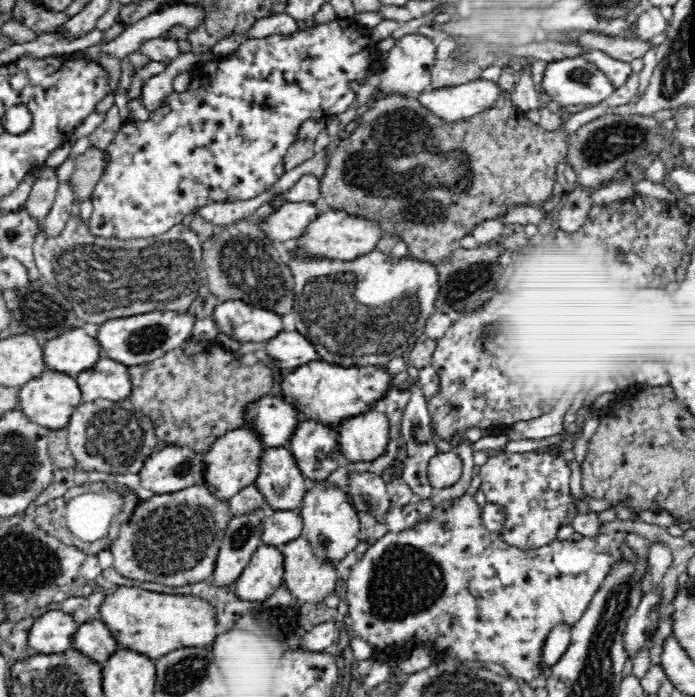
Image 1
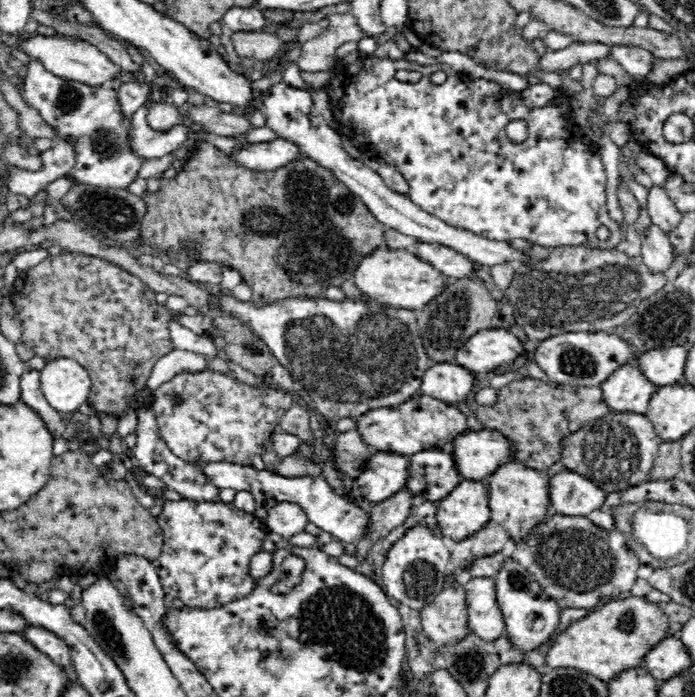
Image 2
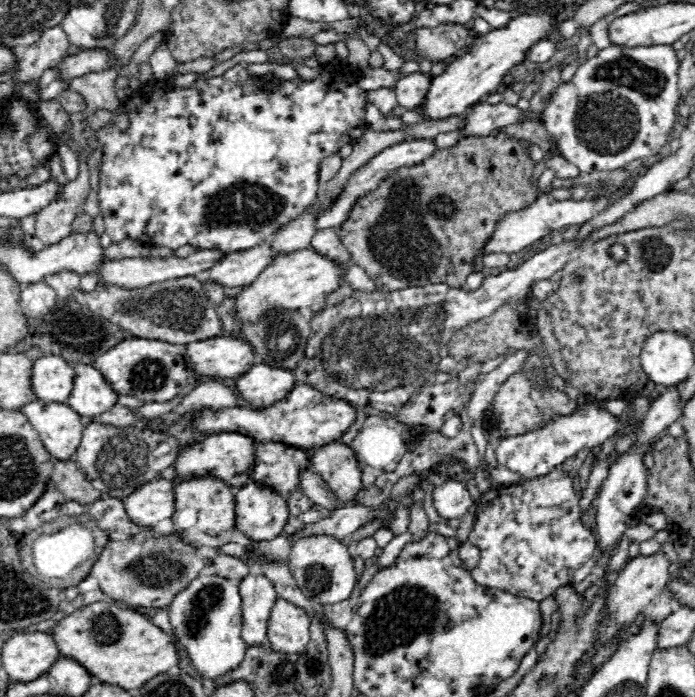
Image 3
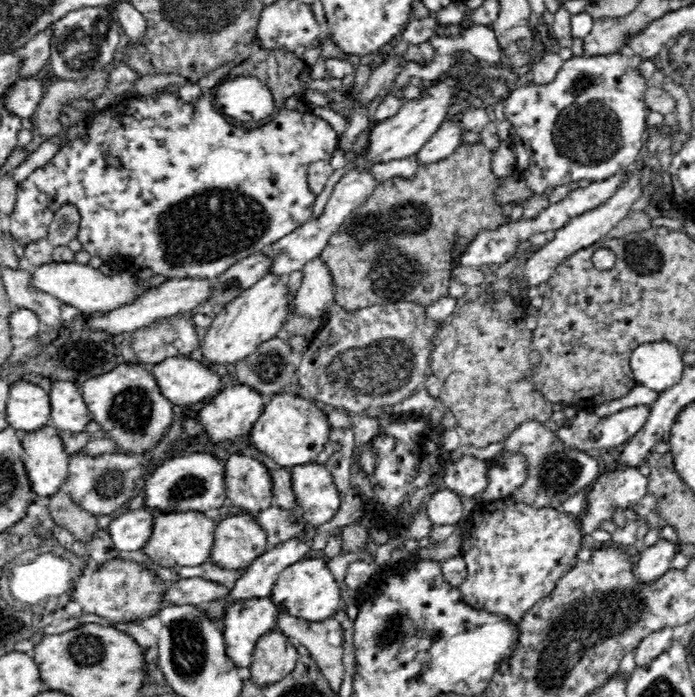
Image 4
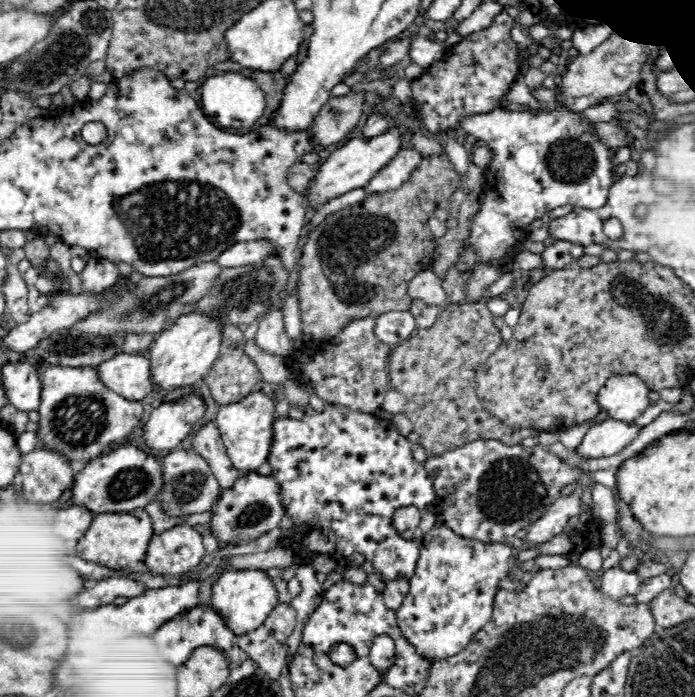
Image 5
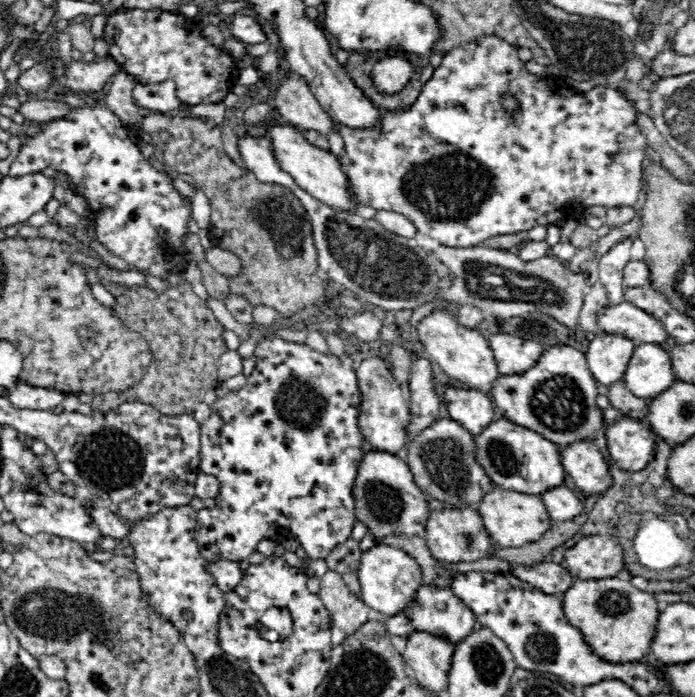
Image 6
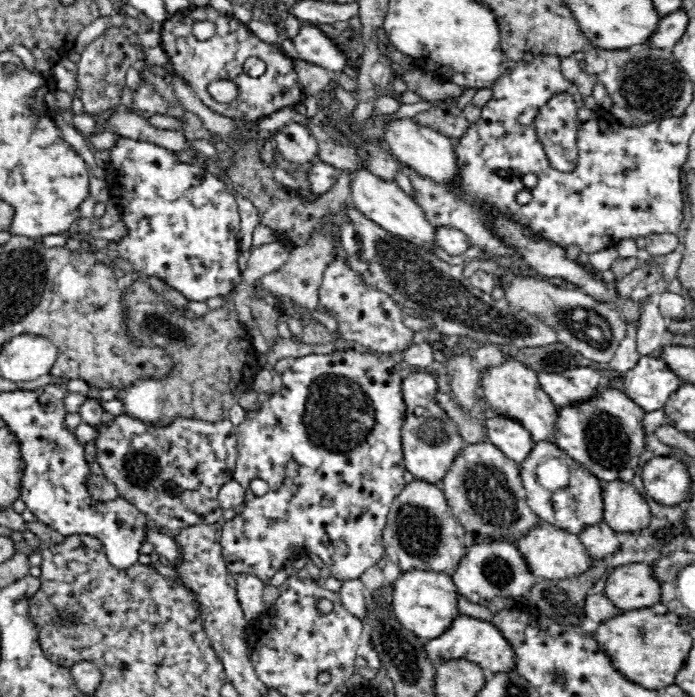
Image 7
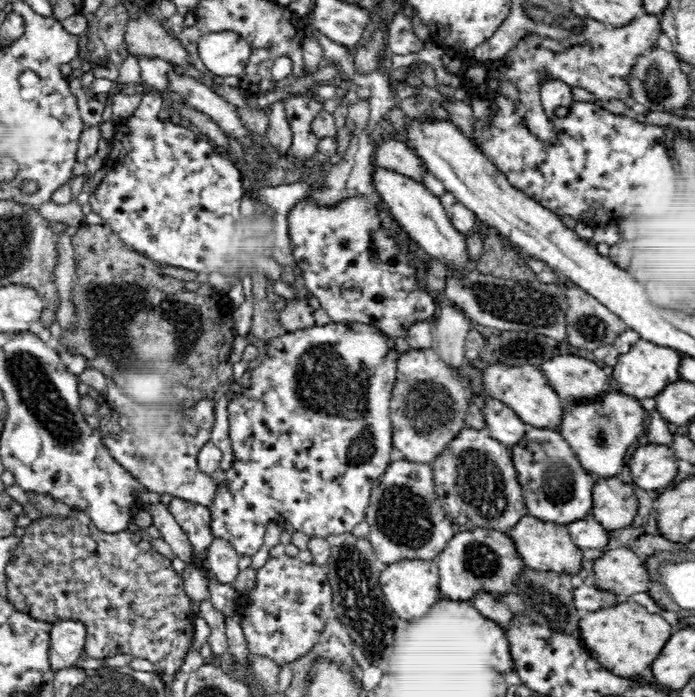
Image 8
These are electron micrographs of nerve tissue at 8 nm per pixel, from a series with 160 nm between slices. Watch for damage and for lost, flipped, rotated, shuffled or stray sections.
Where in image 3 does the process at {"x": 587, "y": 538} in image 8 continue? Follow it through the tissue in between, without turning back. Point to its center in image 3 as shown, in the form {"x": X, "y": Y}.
{"x": 154, "y": 503}

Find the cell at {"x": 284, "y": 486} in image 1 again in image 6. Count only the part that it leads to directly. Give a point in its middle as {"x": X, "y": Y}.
{"x": 453, "y": 535}

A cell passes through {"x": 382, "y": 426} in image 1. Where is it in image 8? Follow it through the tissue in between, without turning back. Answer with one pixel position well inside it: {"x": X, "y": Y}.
{"x": 404, "y": 519}

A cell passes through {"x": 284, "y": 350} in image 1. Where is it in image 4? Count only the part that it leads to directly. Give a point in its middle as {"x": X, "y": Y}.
{"x": 229, "y": 414}

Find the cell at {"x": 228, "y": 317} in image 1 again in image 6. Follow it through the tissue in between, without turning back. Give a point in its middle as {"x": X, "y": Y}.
{"x": 510, "y": 355}

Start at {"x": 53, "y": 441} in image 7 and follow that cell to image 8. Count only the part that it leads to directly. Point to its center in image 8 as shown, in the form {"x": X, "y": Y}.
{"x": 45, "y": 443}

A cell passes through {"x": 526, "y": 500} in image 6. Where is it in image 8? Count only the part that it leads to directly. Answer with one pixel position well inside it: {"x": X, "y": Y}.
{"x": 542, "y": 545}

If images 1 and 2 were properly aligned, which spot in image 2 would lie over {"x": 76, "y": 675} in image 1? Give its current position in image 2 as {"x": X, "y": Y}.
{"x": 674, "y": 682}

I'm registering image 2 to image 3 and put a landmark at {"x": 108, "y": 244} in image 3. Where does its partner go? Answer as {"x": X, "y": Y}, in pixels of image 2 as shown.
{"x": 614, "y": 238}

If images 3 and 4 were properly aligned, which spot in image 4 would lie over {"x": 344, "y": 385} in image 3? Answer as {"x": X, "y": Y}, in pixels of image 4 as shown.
{"x": 334, "y": 398}

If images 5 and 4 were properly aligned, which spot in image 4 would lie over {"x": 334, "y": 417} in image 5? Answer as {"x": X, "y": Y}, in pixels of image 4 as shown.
{"x": 370, "y": 410}

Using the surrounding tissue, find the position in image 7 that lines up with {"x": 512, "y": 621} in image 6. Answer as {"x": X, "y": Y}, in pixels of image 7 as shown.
{"x": 530, "y": 644}

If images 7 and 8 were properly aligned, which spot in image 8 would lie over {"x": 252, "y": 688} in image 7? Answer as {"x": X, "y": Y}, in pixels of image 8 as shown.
{"x": 220, "y": 652}

